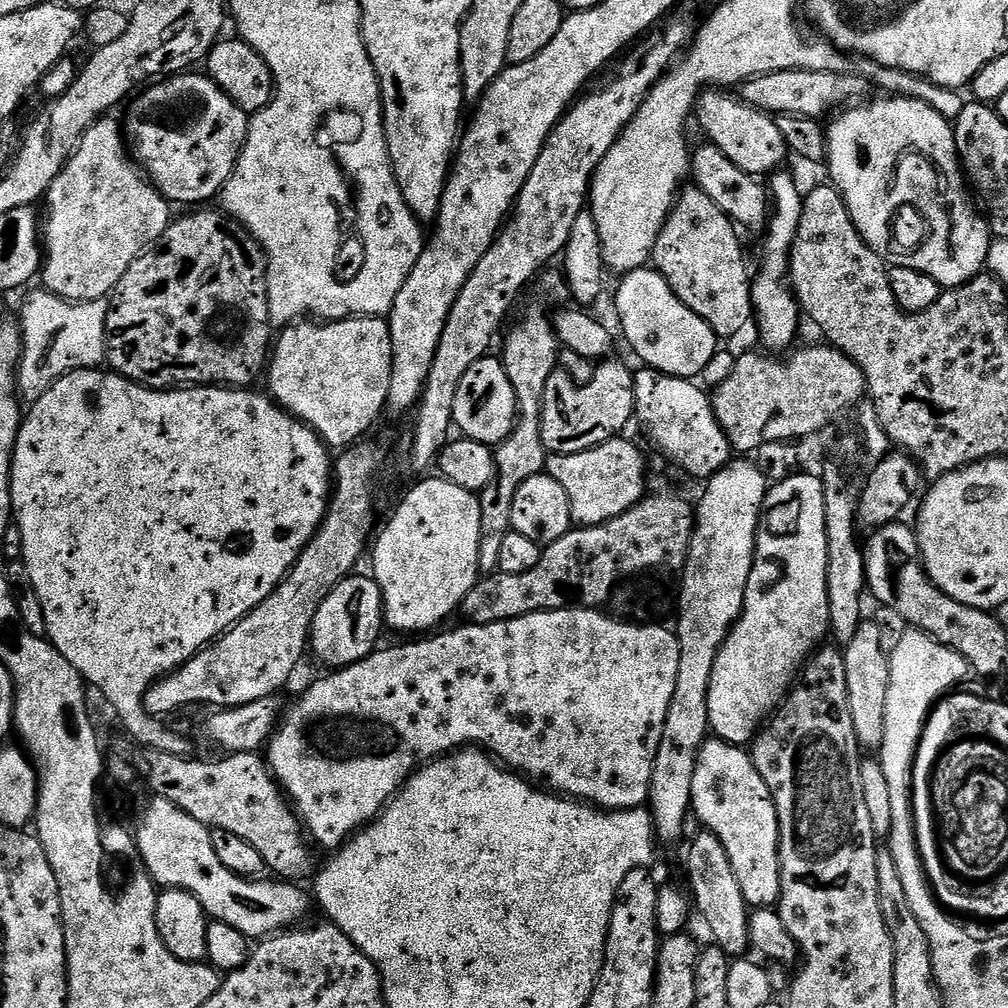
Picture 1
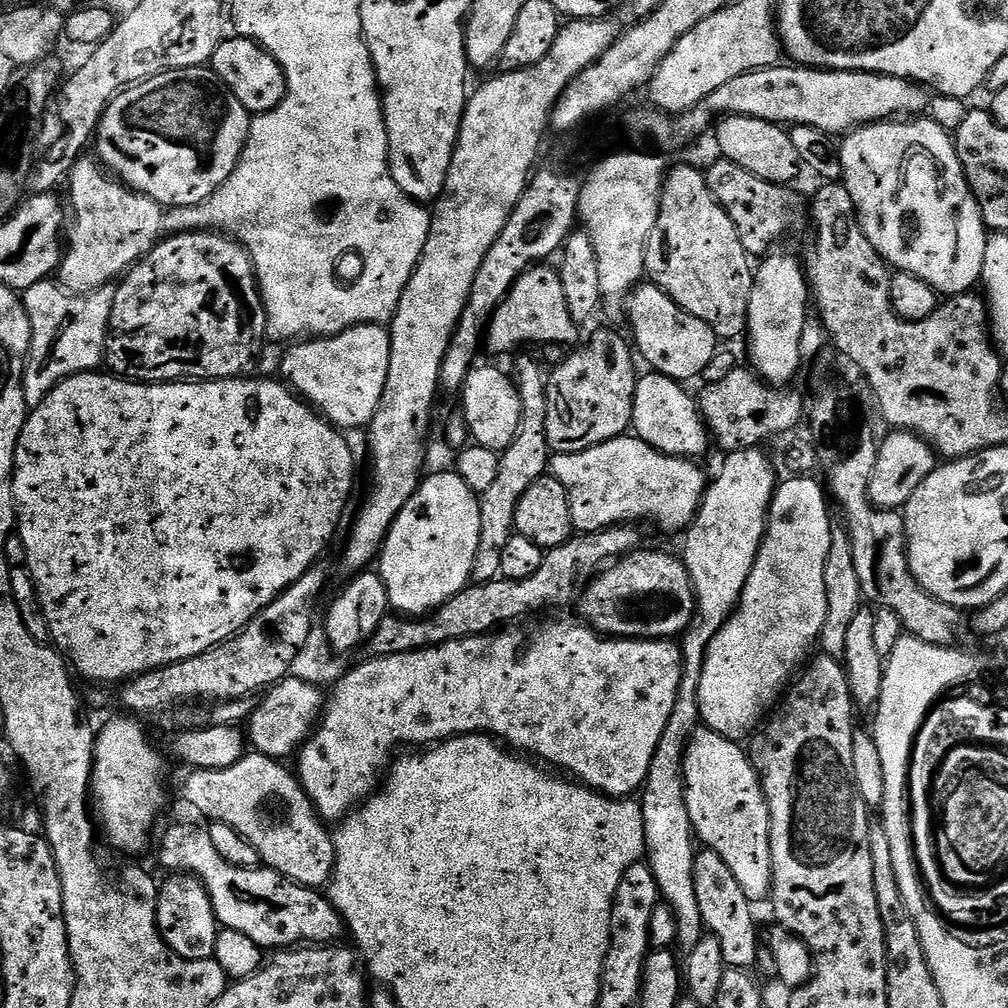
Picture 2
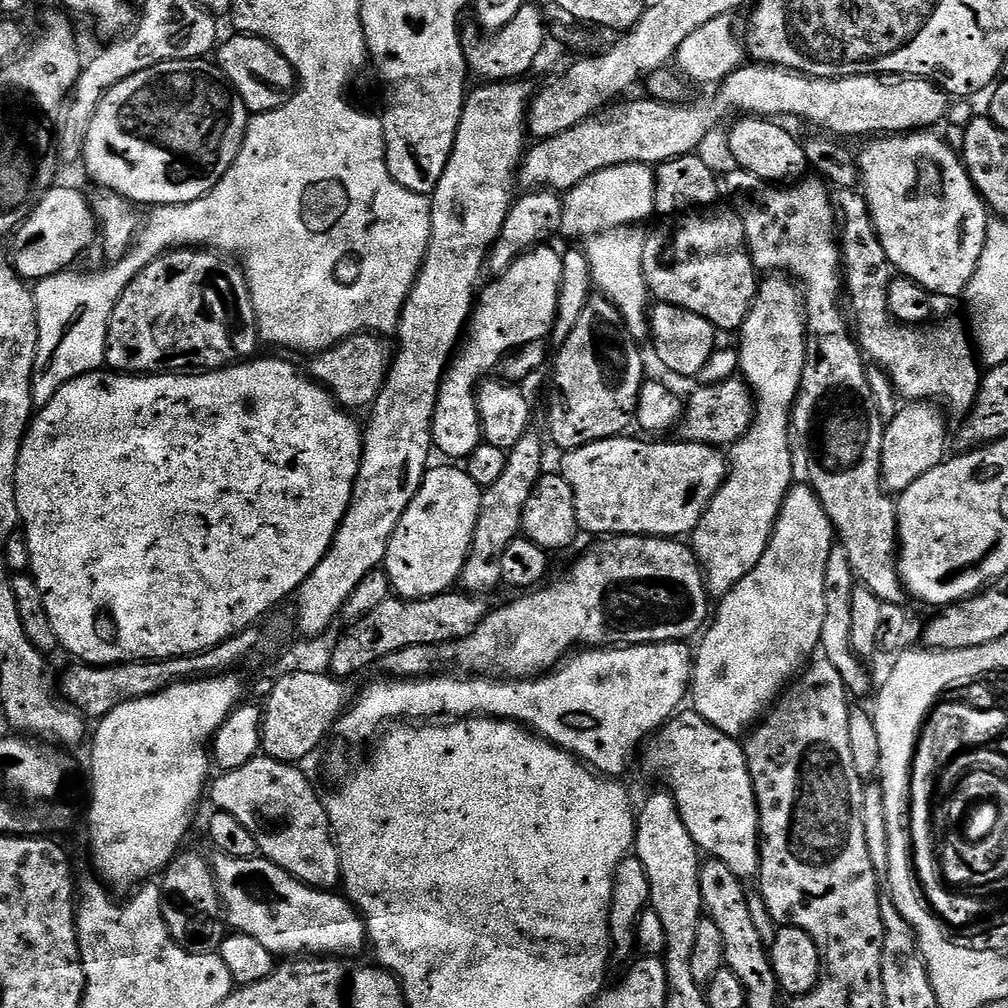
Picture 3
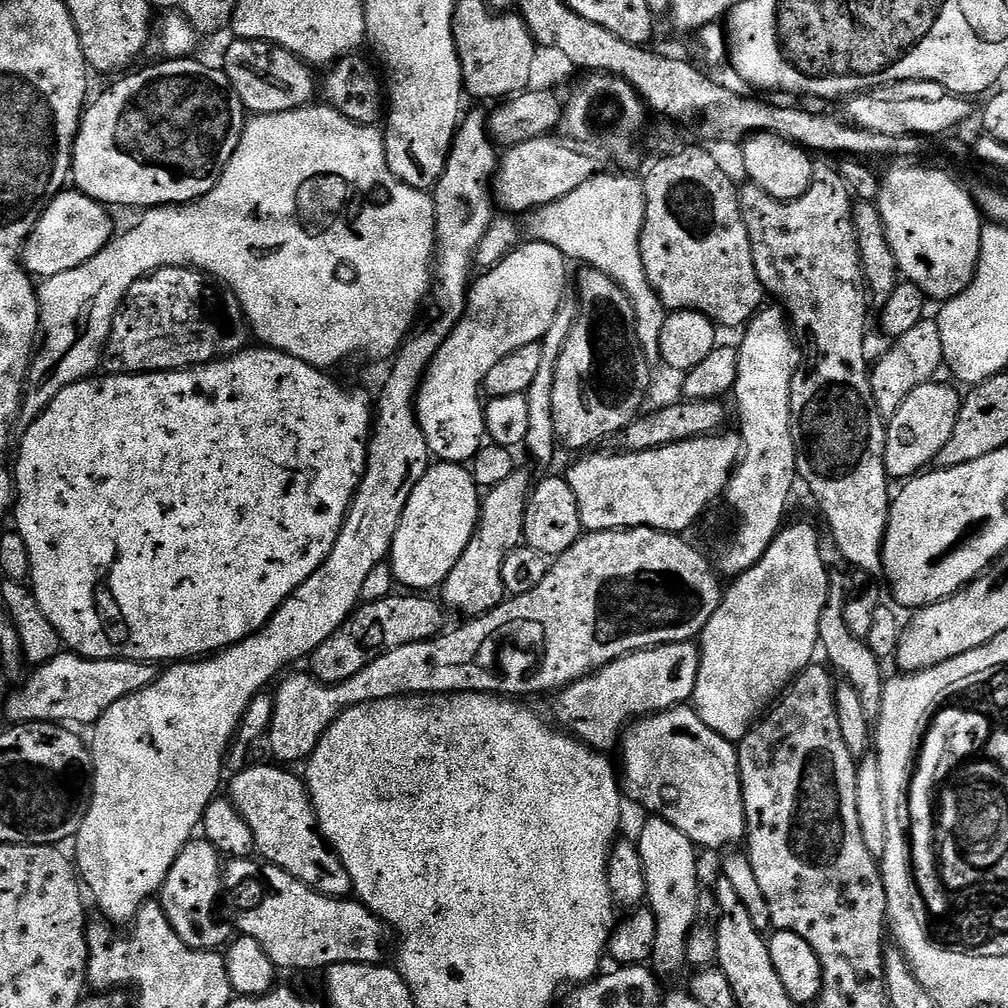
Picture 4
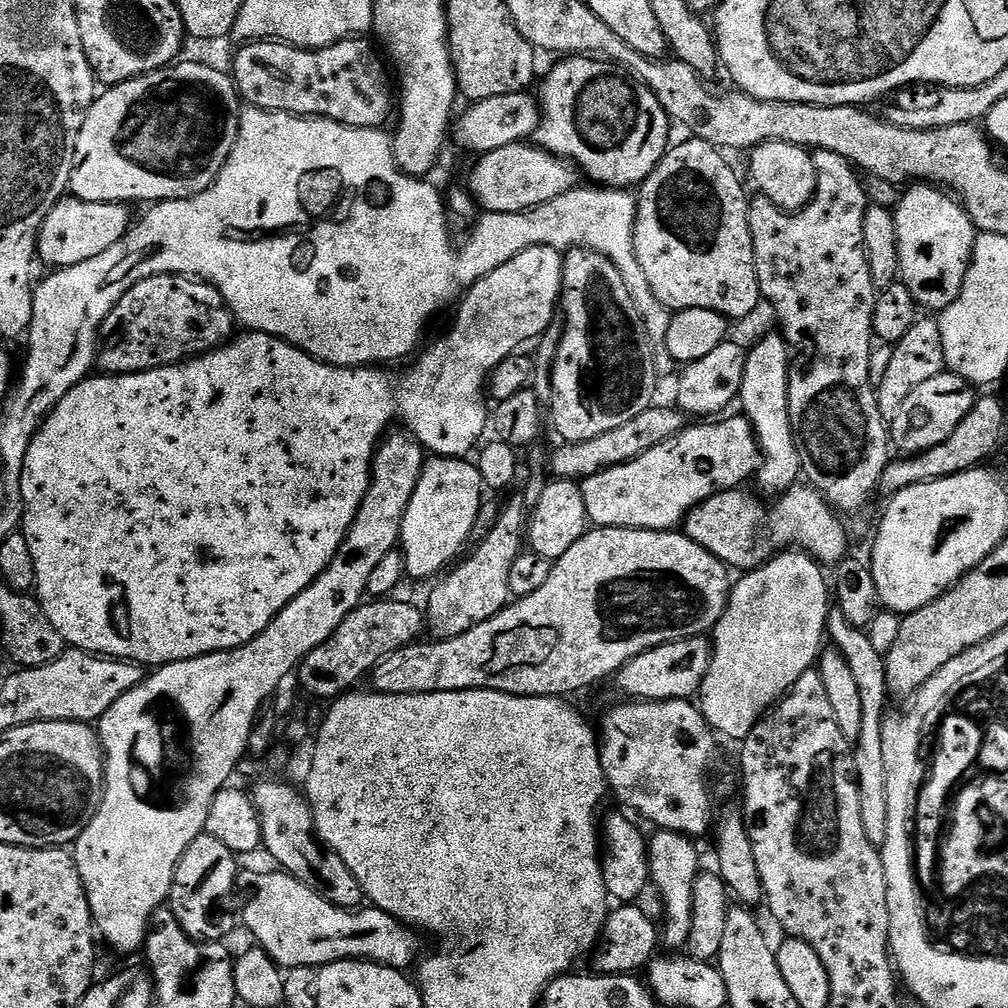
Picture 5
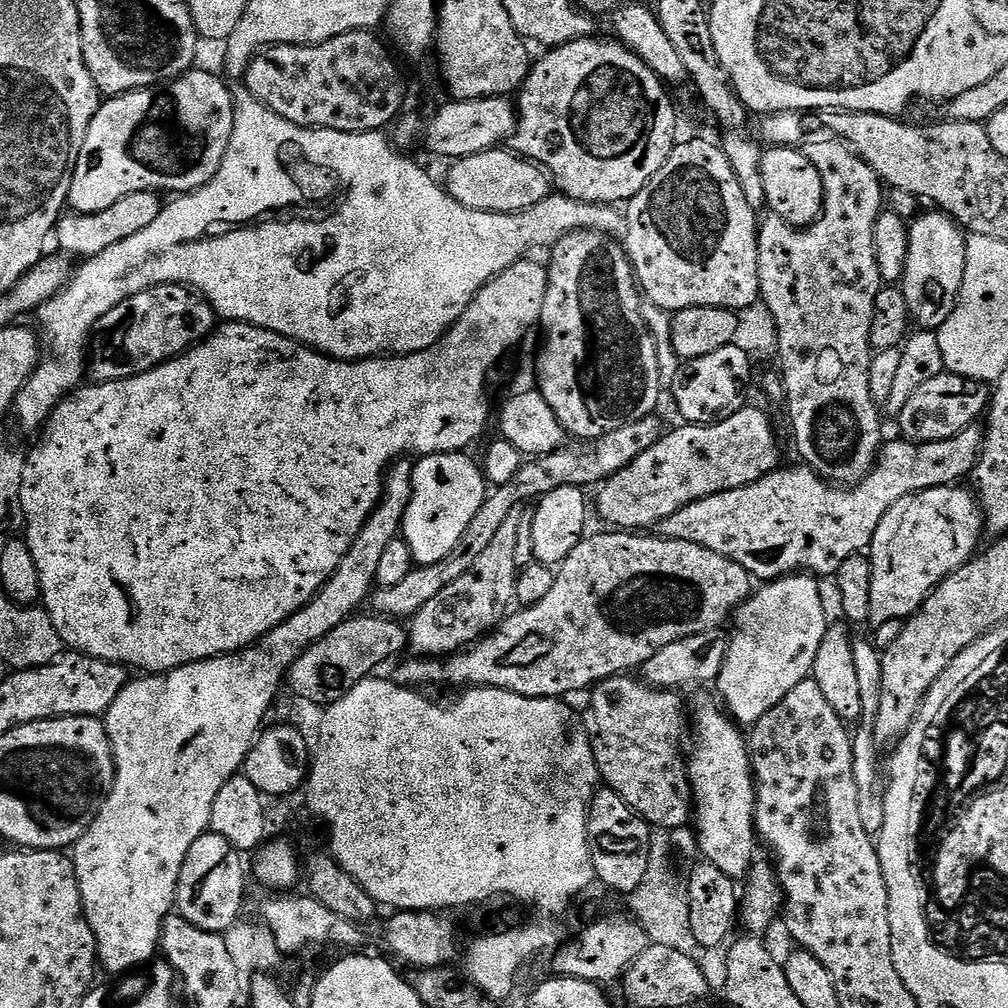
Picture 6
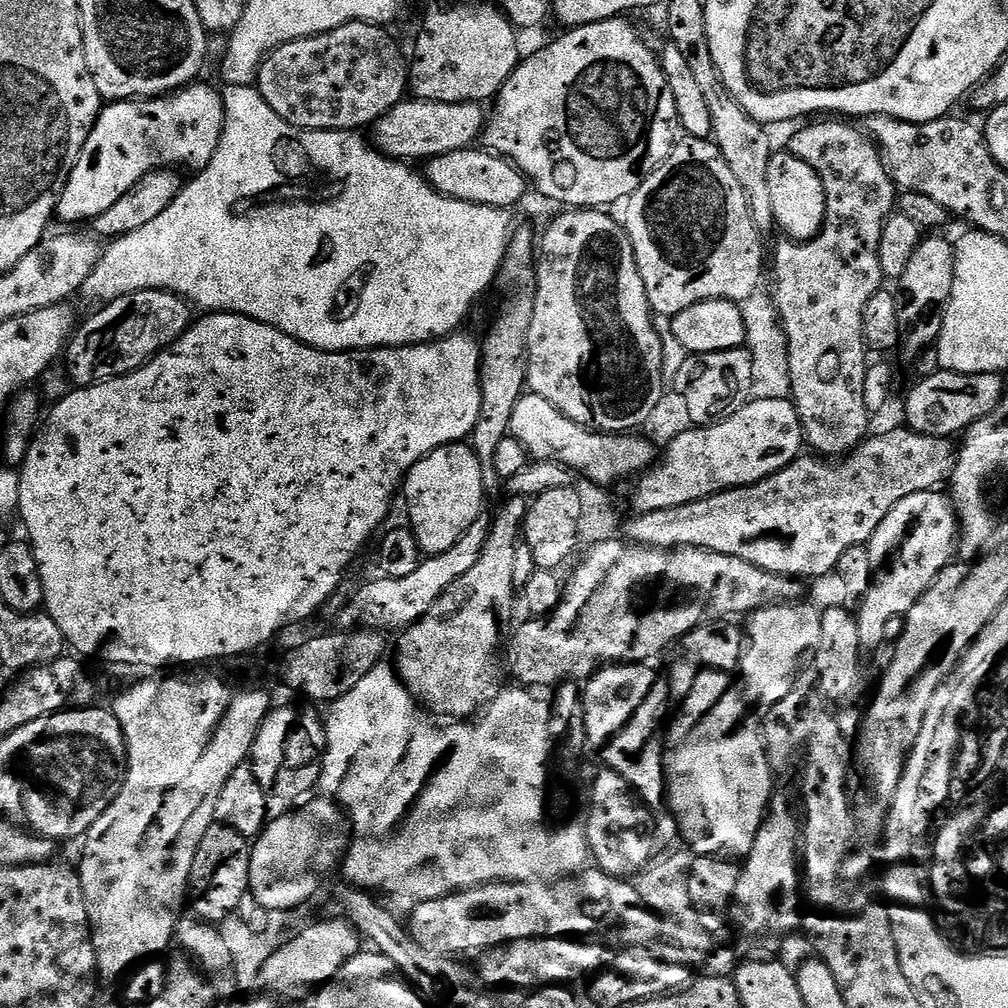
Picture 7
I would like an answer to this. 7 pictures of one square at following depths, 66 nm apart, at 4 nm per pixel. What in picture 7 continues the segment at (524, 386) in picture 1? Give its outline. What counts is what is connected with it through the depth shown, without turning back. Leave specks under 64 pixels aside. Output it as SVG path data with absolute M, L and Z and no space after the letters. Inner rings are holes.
M512 496L500 508L500 513L495 513L492 529L490 530L490 538L486 542L486 550L482 550L482 558L478 558L478 562L474 566L474 570L469 570L468 573L462 574L462 578L458 578L458 582L454 582L454 586L450 586L450 590L446 590L446 594L442 594L442 598L438 598L438 602L434 602L431 610L421 618L416 624L411 624L409 628L403 629L399 633L400 645L395 645L394 656L396 652L396 660L394 659L394 667L398 673L399 680L407 688L408 693L416 700L416 703L421 708L429 713L435 714L440 718L471 718L492 699L497 691L496 679L499 678L500 672L496 669L496 651L501 651L502 640L500 644L500 616L507 614L511 608L514 608L514 593L517 588L513 581L513 563L515 548L522 541L522 529L524 527L524 515L528 512L529 501L522 496Z

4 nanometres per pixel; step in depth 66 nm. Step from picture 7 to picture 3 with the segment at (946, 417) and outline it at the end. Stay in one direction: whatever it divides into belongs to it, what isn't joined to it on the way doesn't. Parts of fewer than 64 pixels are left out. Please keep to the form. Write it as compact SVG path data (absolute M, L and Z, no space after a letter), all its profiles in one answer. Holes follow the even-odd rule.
M908 402L892 421L885 423L880 479L889 493L905 492L918 482L918 478L922 478L922 474L930 474L934 466L944 463L944 451L948 448L948 424L943 415L945 413L935 403Z

